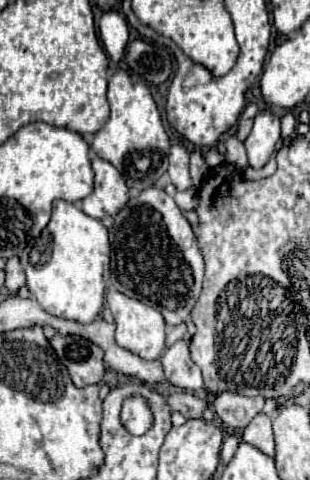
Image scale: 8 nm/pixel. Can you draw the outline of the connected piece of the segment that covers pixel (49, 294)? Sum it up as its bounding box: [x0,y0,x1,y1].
[20,201,110,323]

